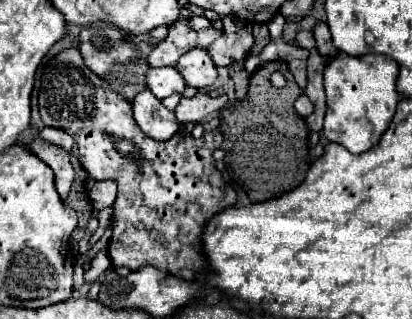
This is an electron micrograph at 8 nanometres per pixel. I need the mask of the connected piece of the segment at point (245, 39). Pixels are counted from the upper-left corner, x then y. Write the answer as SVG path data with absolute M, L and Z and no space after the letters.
M220 17L220 19L224 21L222 29L224 33L208 47L208 51L216 65L238 65L248 57L250 47L254 43L252 25L232 17Z

